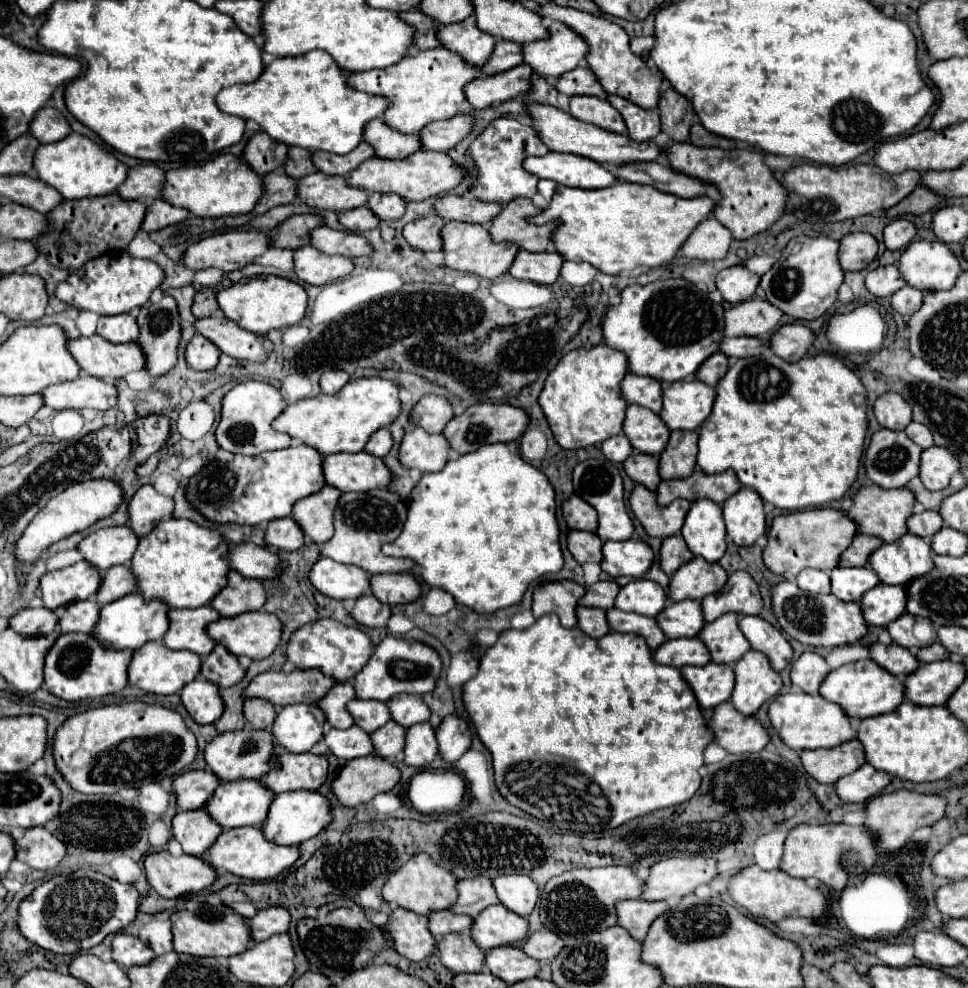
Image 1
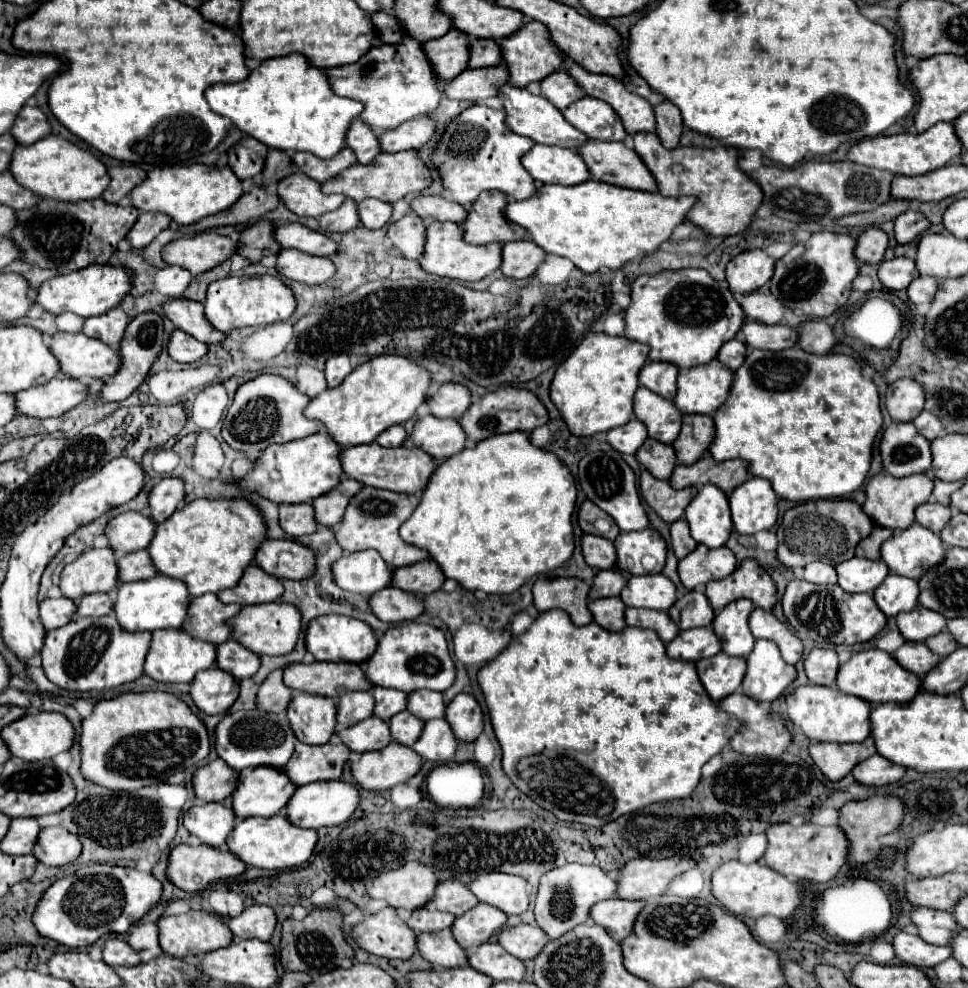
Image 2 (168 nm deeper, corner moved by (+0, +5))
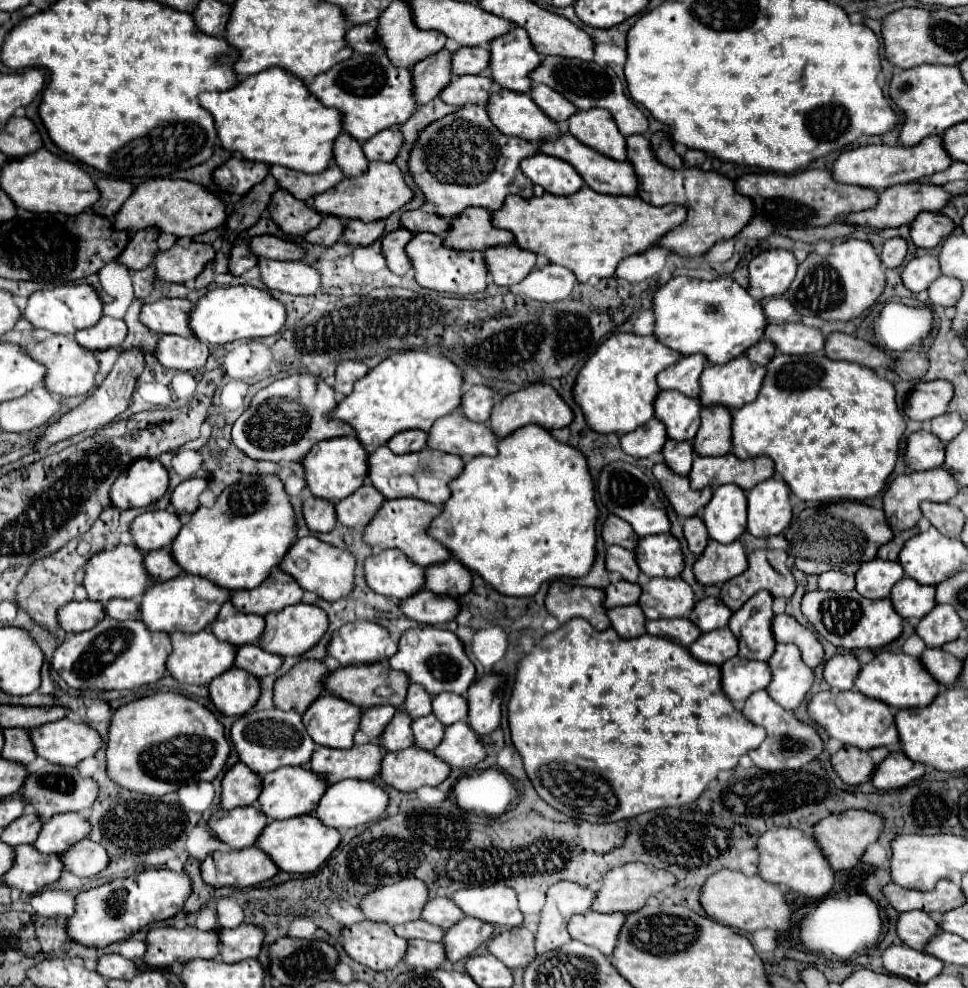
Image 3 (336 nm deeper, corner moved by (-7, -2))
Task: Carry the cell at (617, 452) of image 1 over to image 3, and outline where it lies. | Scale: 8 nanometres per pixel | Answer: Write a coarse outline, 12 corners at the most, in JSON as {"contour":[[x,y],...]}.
{"contour":[[658,418],[620,436],[624,452],[646,458],[660,452],[666,428]]}

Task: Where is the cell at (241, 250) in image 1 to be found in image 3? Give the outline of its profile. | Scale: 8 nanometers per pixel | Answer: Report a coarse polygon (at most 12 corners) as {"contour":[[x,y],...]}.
{"contour":[[204,242],[158,250],[156,278],[184,284],[214,260]]}

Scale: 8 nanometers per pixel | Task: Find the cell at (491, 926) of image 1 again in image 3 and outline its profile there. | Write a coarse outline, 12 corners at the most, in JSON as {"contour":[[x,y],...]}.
{"contour":[[462,918],[444,934],[446,960],[468,958],[494,932]]}

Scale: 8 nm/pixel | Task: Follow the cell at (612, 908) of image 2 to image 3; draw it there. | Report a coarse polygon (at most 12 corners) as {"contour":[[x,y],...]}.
{"contour":[[588,910],[568,922],[570,938],[612,956],[624,914]]}

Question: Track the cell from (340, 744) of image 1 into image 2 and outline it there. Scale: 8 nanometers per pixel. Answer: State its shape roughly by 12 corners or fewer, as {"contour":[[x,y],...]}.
{"contour":[[377,717],[337,735],[355,753],[391,743],[389,723]]}

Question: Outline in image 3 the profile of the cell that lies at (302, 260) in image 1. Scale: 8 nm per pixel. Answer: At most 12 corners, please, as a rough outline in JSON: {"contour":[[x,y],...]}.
{"contour":[[258,260],[270,290],[316,294],[320,274],[304,262]]}

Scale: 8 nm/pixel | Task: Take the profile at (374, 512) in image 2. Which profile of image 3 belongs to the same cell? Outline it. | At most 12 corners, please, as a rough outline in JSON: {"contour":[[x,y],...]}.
{"contour":[[416,498],[386,500],[364,542],[400,548],[420,566],[452,558],[428,536],[442,512]]}

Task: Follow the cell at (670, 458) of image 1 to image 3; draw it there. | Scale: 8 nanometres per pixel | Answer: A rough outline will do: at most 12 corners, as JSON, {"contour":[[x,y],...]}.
{"contour":[[702,408],[694,438],[700,456],[732,448],[730,408]]}

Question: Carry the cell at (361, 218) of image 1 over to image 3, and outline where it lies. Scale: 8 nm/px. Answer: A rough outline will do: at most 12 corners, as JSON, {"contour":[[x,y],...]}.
{"contour":[[328,216],[304,240],[334,246],[342,236],[342,220]]}

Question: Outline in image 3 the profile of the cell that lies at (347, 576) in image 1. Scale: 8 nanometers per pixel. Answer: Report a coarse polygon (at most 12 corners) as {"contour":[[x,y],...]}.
{"contour":[[396,548],[364,564],[374,592],[406,600],[424,568]]}

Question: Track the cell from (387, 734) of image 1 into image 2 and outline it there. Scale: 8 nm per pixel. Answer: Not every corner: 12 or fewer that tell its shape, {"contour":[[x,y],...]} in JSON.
{"contour":[[407,711],[389,719],[393,741],[411,747],[425,723]]}

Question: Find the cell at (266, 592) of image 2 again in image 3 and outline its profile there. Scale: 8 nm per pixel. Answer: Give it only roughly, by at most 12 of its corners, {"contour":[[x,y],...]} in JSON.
{"contour":[[280,568],[254,590],[232,592],[240,612],[278,612],[304,590]]}

